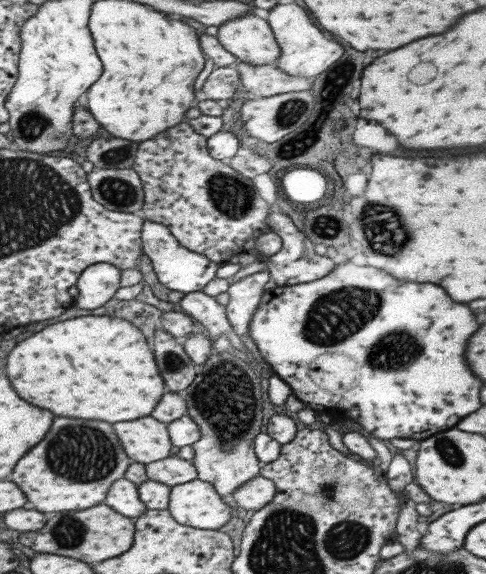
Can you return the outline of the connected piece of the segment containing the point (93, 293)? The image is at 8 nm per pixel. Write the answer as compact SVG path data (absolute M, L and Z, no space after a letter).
M107 262L86 267L77 278L78 294L73 298L71 309L97 309L113 298L119 288L120 269Z

